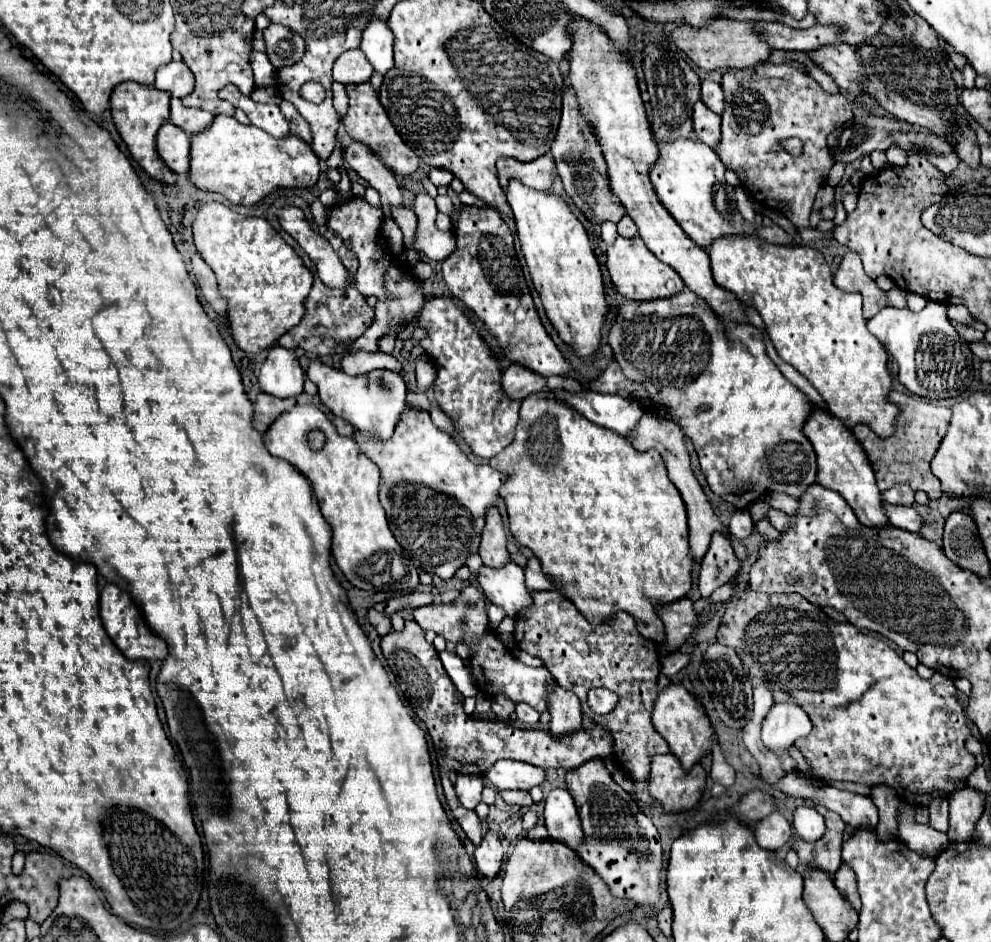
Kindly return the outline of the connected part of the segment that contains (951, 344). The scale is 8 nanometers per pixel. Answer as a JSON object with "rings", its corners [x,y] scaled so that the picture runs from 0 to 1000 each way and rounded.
{"rings":[[[936,320],[928,332],[892,326],[876,341],[876,351],[886,358],[892,370],[906,383],[906,404],[918,417],[934,424],[959,424],[979,413],[983,404],[981,373],[977,373],[977,364],[957,341],[955,324]]]}

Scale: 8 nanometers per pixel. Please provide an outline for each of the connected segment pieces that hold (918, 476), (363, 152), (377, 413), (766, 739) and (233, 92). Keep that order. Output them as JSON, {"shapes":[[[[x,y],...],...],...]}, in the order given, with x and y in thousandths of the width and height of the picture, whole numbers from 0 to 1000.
{"shapes":[[[[906,415],[898,417],[898,426],[902,430],[906,430],[906,434],[908,434],[908,441],[904,447],[904,460],[900,464],[888,466],[874,451],[866,451],[860,458],[862,464],[868,468],[872,481],[884,502],[886,519],[888,519],[888,523],[892,523],[906,513],[914,513],[920,517],[920,521],[932,521],[932,523],[936,523],[938,530],[947,530],[951,525],[949,511],[940,504],[938,489],[945,483],[949,468],[955,462],[961,436],[947,428],[930,426],[922,419],[914,419],[914,417],[906,417]]],[[[355,150],[347,160],[347,171],[383,205],[390,230],[394,230],[396,220],[406,218],[406,203],[398,184],[375,162],[373,156],[367,156],[363,150]]],[[[317,383],[317,385],[313,385],[309,398],[321,411],[321,419],[323,419],[325,428],[339,443],[345,443],[347,447],[357,451],[357,455],[375,460],[381,466],[392,466],[396,462],[398,451],[404,445],[404,436],[410,432],[412,411],[404,396],[375,394],[365,400],[353,400],[347,394],[341,394],[323,383]]],[[[783,746],[777,751],[769,765],[769,789],[773,795],[787,804],[793,818],[803,818],[801,806],[793,801],[793,795],[807,782],[813,782],[819,774],[815,757],[803,746]]],[[[228,90],[224,97],[222,97],[222,103],[232,107],[236,114],[244,116],[252,128],[266,137],[270,143],[279,145],[279,148],[287,148],[293,143],[293,135],[291,135],[291,128],[287,126],[287,122],[283,120],[281,111],[262,111],[262,109],[256,109],[252,103],[244,101],[236,90]]]]}

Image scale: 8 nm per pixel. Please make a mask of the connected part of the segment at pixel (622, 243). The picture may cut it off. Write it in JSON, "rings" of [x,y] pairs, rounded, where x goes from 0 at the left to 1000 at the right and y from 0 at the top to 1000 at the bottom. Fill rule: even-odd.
{"rings":[[[624,252],[622,258],[614,262],[612,273],[614,273],[612,283],[622,309],[636,320],[672,317],[672,315],[684,313],[690,307],[690,298],[686,296],[686,292],[678,283],[670,281],[664,273],[660,273],[646,252],[640,252],[640,254]]]}

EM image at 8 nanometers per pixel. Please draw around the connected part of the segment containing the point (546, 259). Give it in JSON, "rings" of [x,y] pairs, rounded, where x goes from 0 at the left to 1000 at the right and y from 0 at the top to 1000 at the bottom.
{"rings":[[[517,190],[511,207],[523,241],[525,262],[549,330],[565,360],[577,368],[585,381],[595,385],[605,370],[614,322],[609,313],[607,290],[601,271],[597,269],[591,243],[575,224],[575,220],[555,203],[537,203],[535,199],[529,199],[525,192]]]}

